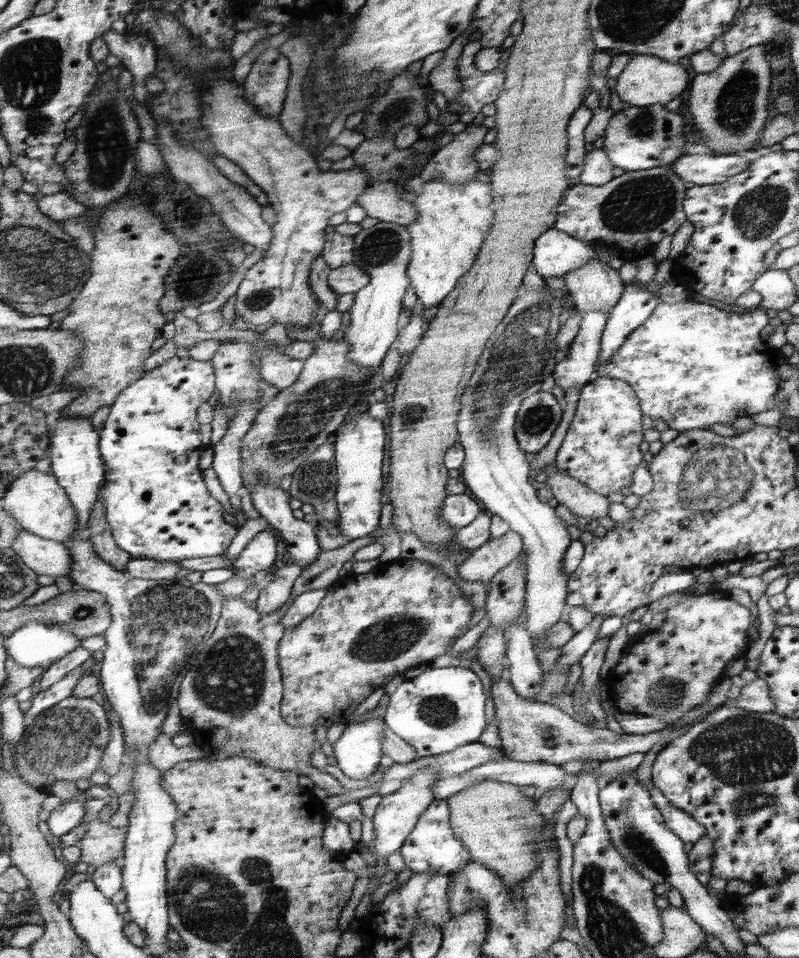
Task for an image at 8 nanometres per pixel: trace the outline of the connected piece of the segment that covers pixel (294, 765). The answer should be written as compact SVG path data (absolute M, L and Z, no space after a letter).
M225 596L225 600L223 601L225 602L225 606L223 607L217 628L213 632L213 635L207 640L203 649L193 657L193 663L189 664L190 668L184 672L185 679L182 680L180 695L177 697L178 707L180 707L180 716L182 716L182 724L186 726L188 734L192 735L195 742L202 748L202 757L209 760L228 759L234 756L245 757L246 759L258 762L260 765L265 765L268 768L290 771L297 775L302 774L302 776L308 776L315 786L324 788L328 791L328 797L341 793L345 789L334 776L326 773L322 769L314 768L314 766L310 764L310 753L312 753L312 751L316 751L316 749L327 749L327 729L324 726L294 727L288 725L286 720L282 718L282 712L280 711L281 702L283 700L283 683L282 673L278 666L278 650L280 639L283 637L285 631L285 626L281 623L281 618L286 610L288 610L288 607L294 602L294 598L288 599L280 609L271 612L270 614L258 612L257 609L251 608L250 605L246 604L241 597L238 596Z

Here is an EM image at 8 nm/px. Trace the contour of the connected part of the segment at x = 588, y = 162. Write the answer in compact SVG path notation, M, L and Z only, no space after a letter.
M595 148L586 153L583 171L573 178L573 183L604 186L614 178L614 168L604 148Z

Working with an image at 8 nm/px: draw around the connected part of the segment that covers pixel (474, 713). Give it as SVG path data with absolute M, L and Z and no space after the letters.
M455 666L433 668L406 679L390 696L384 712L386 728L416 750L416 759L440 756L477 742L486 730L486 690L478 674L470 668Z

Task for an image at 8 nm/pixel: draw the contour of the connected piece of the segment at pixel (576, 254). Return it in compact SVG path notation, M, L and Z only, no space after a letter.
M551 229L534 244L532 266L544 278L560 278L593 258L602 259L614 269L620 269L626 262L615 250L610 250L610 257L605 259L587 243Z

